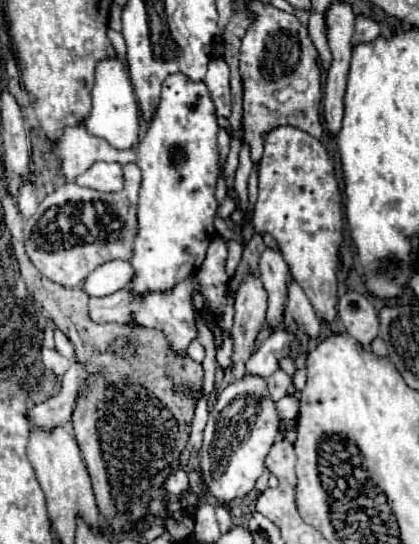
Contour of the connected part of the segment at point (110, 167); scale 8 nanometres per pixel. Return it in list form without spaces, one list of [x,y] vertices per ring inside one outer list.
[[[96,162],[92,168],[76,178],[76,184],[100,192],[118,192],[122,190],[122,164]]]

